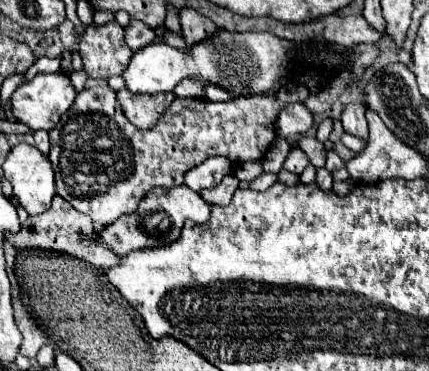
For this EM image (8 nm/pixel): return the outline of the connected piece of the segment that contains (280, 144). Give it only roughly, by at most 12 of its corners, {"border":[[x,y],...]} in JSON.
{"border":[[277,137],[261,161],[264,172],[278,174],[291,142]]}

